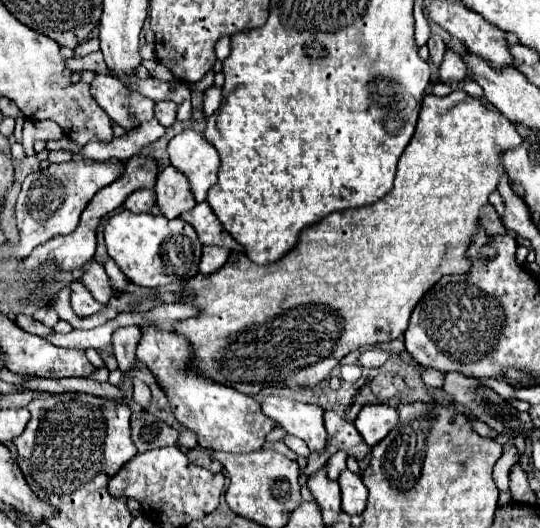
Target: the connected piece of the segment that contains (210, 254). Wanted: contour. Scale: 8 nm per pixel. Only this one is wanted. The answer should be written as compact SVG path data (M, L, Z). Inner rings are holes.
M204 246L202 260L200 260L200 272L202 274L210 274L210 272L220 270L226 264L226 256L228 256L228 248Z

